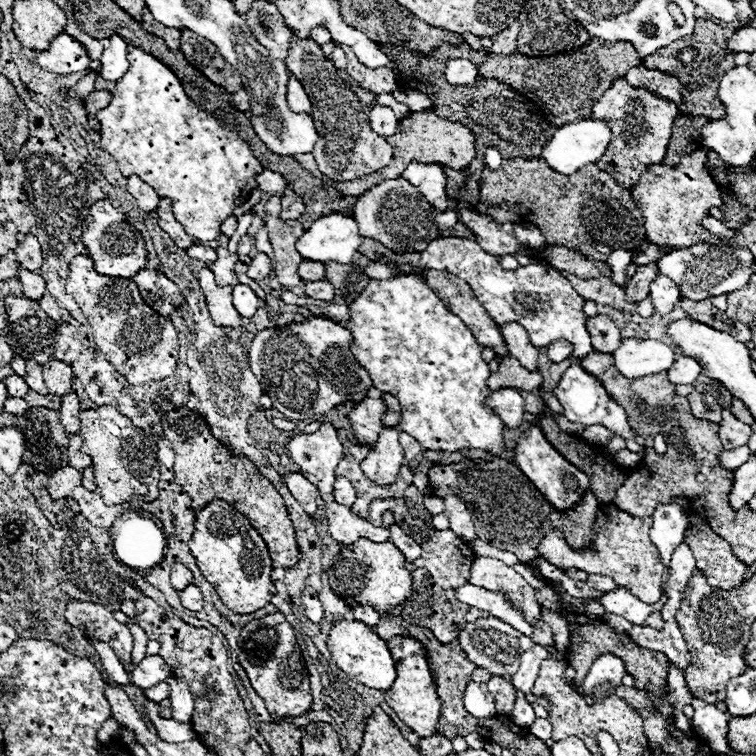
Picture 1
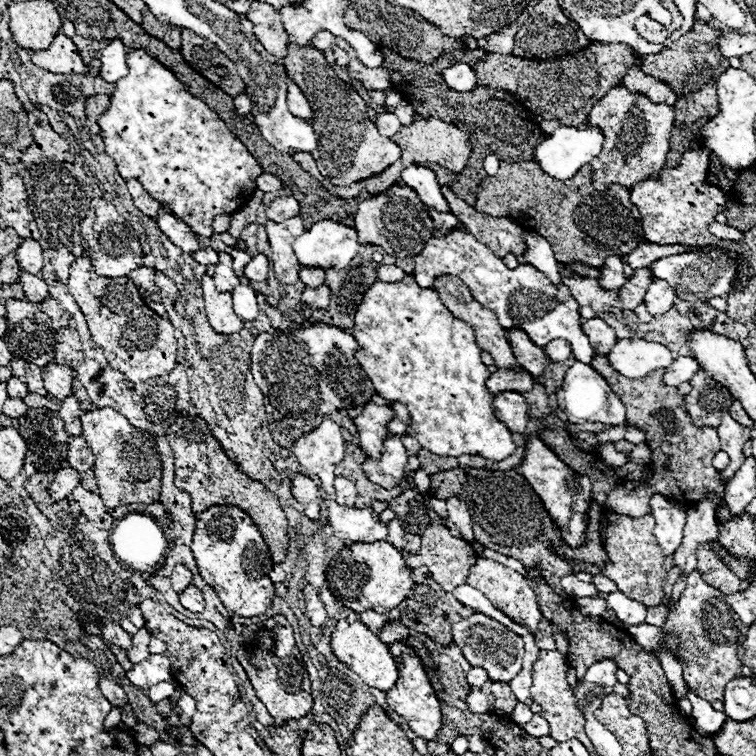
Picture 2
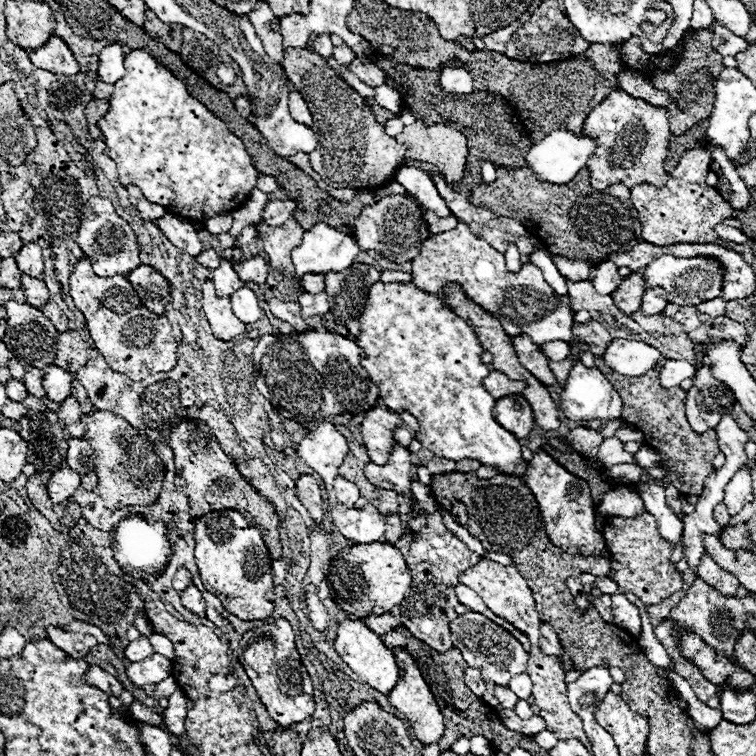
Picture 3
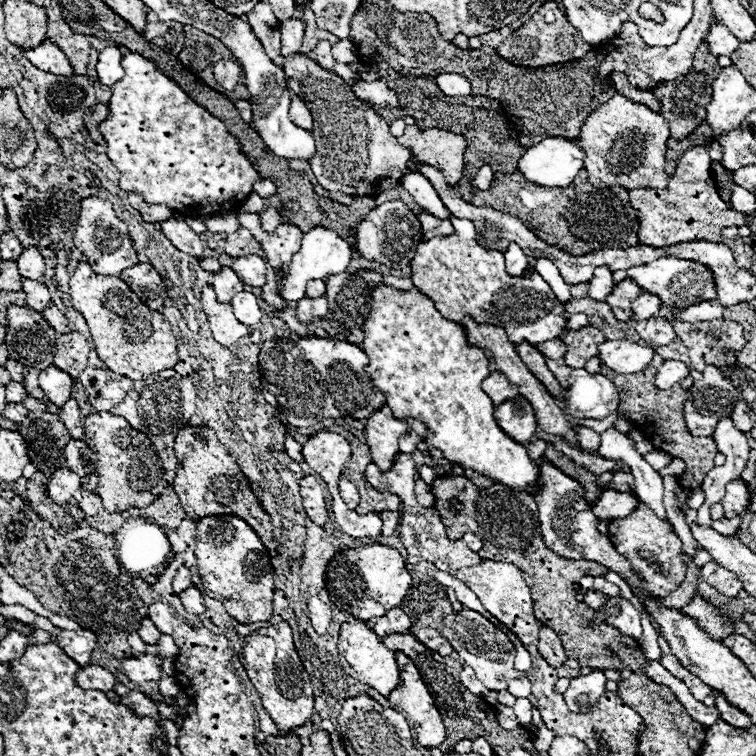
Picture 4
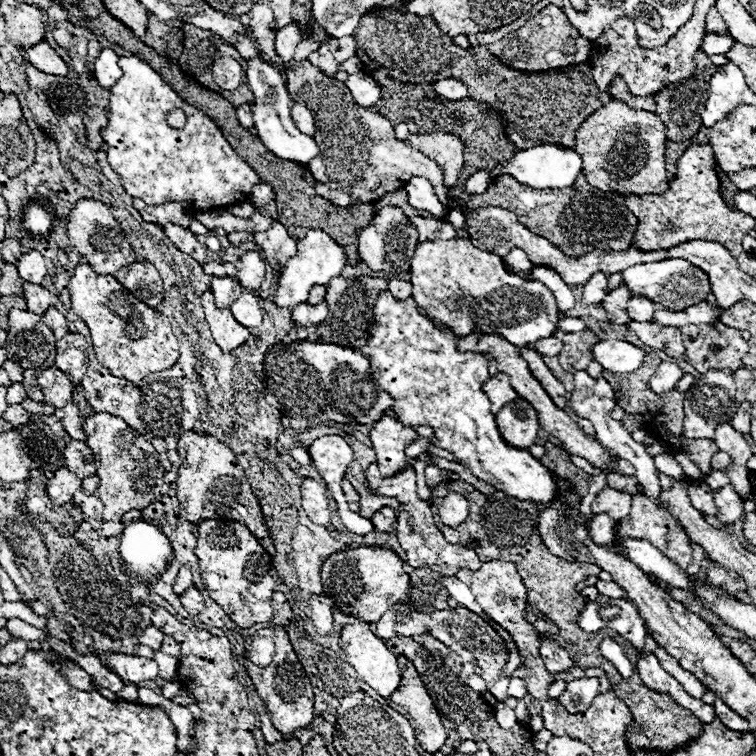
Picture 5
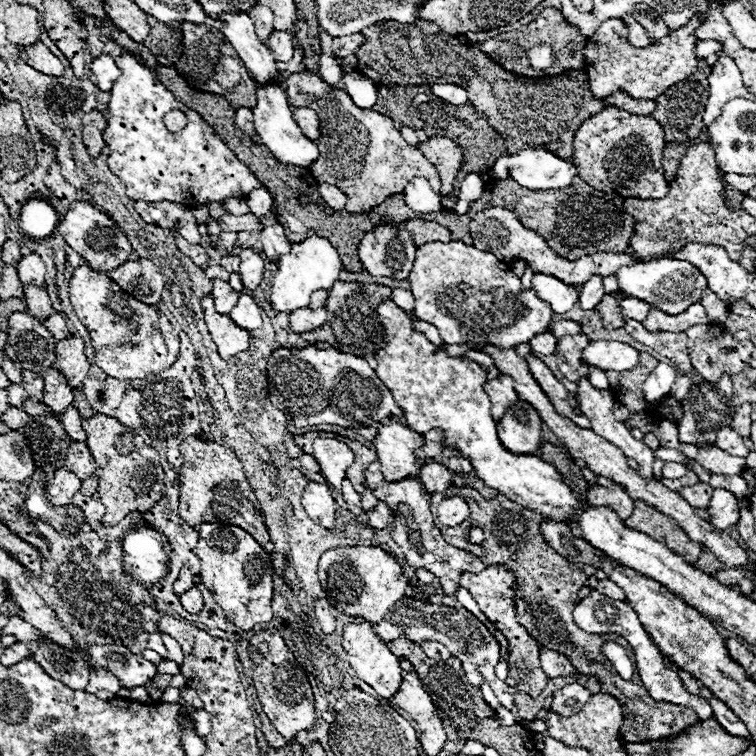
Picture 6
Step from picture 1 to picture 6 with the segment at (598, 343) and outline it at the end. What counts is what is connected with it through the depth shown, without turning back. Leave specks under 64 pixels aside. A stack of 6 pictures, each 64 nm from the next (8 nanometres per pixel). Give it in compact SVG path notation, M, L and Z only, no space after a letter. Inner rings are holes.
M584 334L564 336L558 340L558 348L554 352L558 370L574 384L578 384L582 376L588 376L588 366L580 362L580 352L588 346L588 342L590 340Z

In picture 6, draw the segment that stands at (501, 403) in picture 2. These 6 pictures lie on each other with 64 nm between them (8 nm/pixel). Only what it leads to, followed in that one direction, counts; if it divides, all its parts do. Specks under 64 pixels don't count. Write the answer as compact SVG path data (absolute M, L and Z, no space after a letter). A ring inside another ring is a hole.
M518 400L506 410L502 420L498 422L498 436L508 452L534 456L542 446L540 426L542 420L538 412L528 402Z

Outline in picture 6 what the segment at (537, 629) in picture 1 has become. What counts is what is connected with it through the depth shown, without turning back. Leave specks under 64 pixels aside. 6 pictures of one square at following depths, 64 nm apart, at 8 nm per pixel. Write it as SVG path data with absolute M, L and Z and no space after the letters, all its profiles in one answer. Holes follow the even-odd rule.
M540 650L540 662L542 662L542 670L546 672L548 678L568 678L574 674L572 664L560 652Z

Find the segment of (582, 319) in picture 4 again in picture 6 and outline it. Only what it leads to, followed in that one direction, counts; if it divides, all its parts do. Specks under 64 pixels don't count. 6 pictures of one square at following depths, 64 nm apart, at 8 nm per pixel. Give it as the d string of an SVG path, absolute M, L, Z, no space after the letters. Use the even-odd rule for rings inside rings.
M560 320L560 322L552 324L550 332L560 340L562 336L574 336L574 334L580 334L580 328L578 328L578 324L572 322L572 320Z

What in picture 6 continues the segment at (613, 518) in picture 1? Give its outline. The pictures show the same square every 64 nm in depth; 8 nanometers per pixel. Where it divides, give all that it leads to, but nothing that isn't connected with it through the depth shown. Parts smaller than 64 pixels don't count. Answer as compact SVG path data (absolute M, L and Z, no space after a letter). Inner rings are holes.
M636 500L634 504L636 504L636 508L634 508L632 516L626 520L626 524L630 528L636 528L638 532L648 532L648 536L652 536L656 540L664 540L664 544L668 544L668 548L672 548L674 552L680 552L680 556L684 556L688 562L700 558L704 546L700 542L690 540L686 536L686 532L676 524L676 520L658 512L656 508L648 506L642 500Z

